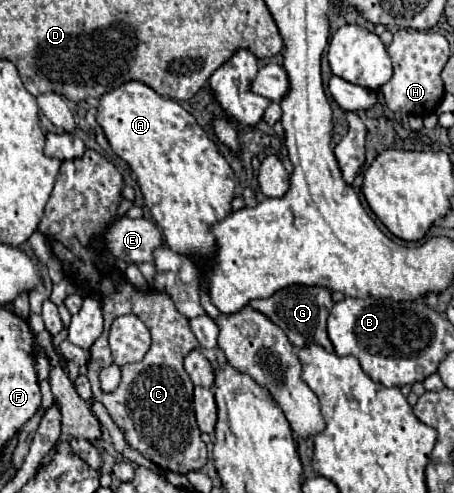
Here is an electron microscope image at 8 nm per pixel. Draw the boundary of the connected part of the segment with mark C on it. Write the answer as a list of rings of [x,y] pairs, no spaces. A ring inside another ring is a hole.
[[[85,149],[83,157],[61,163],[51,199],[45,205],[45,215],[37,231],[47,237],[53,255],[61,261],[71,281],[85,293],[93,293],[101,299],[105,331],[89,349],[91,361],[87,371],[93,399],[107,407],[111,419],[135,451],[151,459],[161,469],[187,475],[189,471],[203,469],[207,461],[207,447],[201,441],[201,431],[195,423],[193,383],[183,367],[183,359],[197,347],[197,339],[189,327],[189,319],[177,311],[167,293],[135,289],[115,265],[107,263],[103,251],[95,243],[95,239],[105,235],[117,221],[117,207],[123,201],[121,189],[123,177],[117,167],[97,151]],[[125,313],[133,313],[145,323],[151,333],[151,347],[143,361],[123,367],[123,379],[117,391],[103,393],[97,375],[103,367],[113,363],[107,341],[109,327]]]

